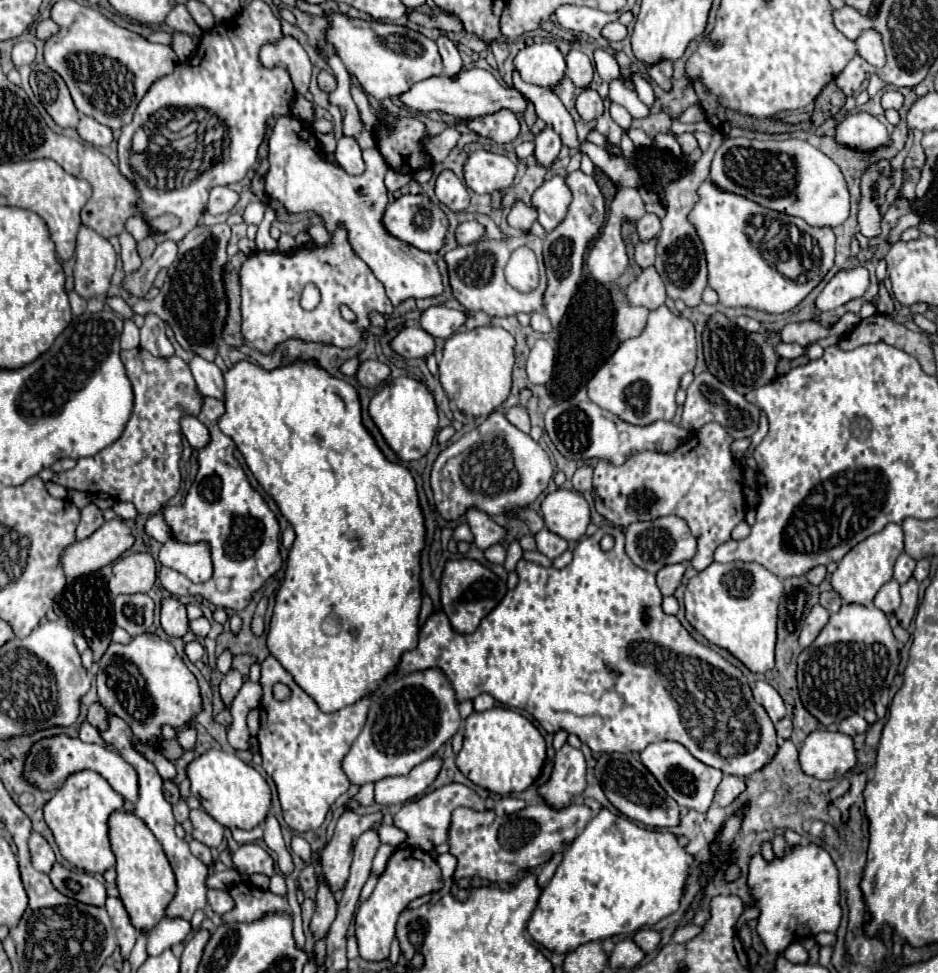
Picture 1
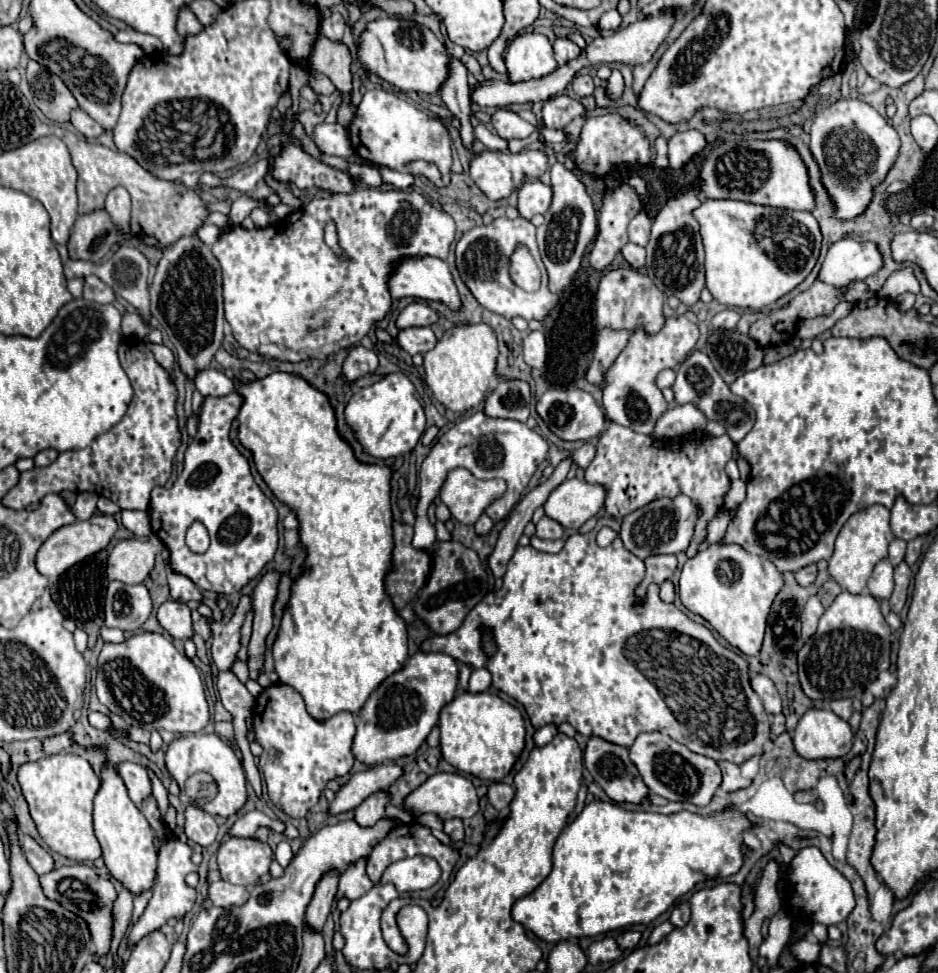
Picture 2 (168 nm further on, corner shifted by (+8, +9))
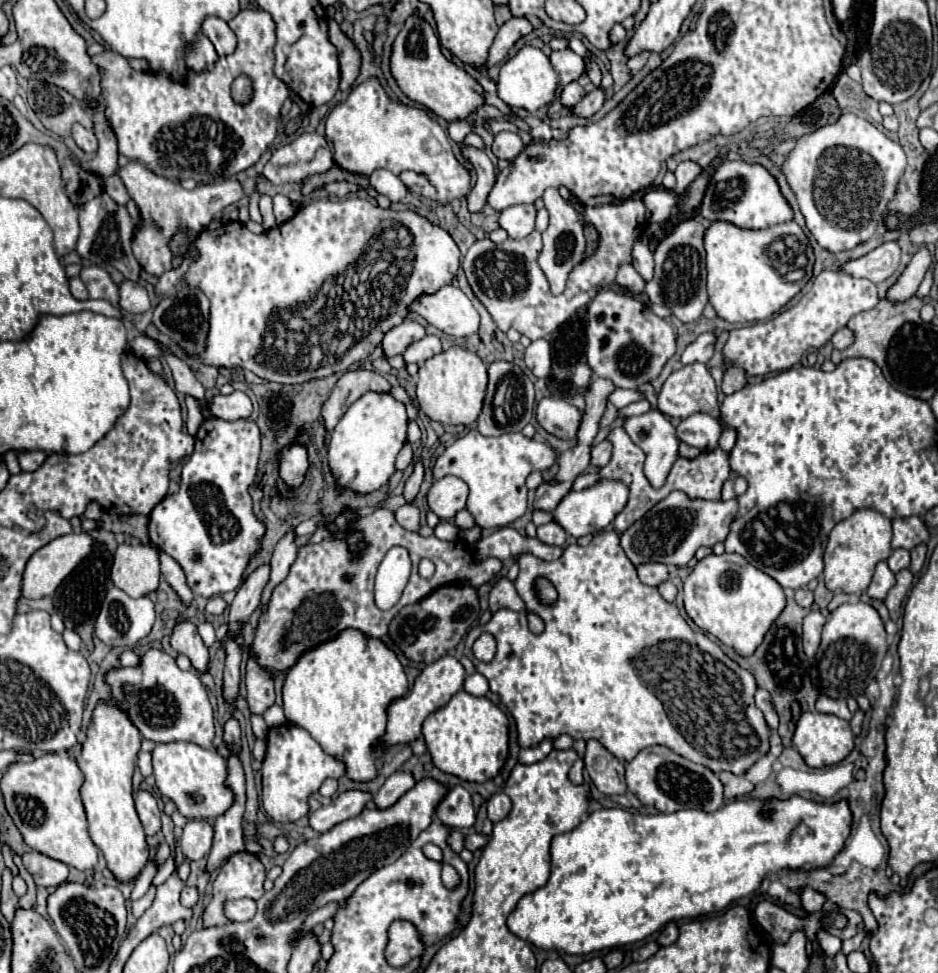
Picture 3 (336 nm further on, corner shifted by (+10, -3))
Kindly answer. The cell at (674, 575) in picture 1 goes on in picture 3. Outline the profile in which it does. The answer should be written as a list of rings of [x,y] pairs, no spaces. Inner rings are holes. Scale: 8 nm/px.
[[[642,563],[642,565],[636,565],[636,573],[638,573],[642,583],[652,585],[652,587],[656,587],[662,581],[668,579],[668,567],[662,565],[662,563]]]

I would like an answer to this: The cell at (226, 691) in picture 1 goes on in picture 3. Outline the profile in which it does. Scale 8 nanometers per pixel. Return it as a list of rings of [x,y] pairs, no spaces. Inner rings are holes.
[[[260,565],[242,581],[242,585],[236,591],[234,603],[230,605],[230,625],[228,625],[230,633],[238,635],[242,625],[252,615],[252,611],[260,605],[262,591],[268,579],[270,579],[270,565]]]

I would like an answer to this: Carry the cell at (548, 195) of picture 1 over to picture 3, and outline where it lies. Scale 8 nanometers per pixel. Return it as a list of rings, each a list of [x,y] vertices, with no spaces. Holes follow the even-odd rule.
[[[514,205],[510,209],[500,211],[498,225],[508,233],[510,239],[522,239],[534,231],[534,205]]]

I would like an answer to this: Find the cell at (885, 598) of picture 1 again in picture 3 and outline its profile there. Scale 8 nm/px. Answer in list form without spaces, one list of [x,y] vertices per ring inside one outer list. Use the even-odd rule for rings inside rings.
[[[880,561],[876,565],[876,569],[874,569],[874,577],[872,577],[872,583],[868,585],[866,593],[872,599],[884,599],[892,585],[894,585],[894,573],[890,571],[890,567],[888,567],[886,561]]]

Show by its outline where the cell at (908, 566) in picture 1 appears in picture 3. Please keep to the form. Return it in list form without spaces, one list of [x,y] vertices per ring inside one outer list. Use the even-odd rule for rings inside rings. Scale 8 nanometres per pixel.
[[[894,549],[892,555],[890,555],[890,559],[888,559],[888,567],[894,573],[898,573],[902,569],[908,569],[910,567],[910,551],[906,551],[906,549]]]

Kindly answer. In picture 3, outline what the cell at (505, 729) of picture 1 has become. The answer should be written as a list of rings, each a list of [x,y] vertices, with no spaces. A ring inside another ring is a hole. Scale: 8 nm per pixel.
[[[458,691],[444,707],[428,715],[422,735],[434,765],[466,781],[490,781],[508,757],[508,717],[486,697]]]

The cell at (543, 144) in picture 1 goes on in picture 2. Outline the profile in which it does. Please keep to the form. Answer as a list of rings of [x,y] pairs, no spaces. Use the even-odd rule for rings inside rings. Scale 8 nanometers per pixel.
[[[568,95],[550,97],[542,107],[542,125],[548,129],[564,129],[572,119],[584,113],[580,101],[570,99]]]

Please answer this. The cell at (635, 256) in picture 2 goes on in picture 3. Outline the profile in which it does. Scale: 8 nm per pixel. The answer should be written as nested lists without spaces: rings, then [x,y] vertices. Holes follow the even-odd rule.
[[[620,265],[618,275],[616,275],[616,283],[620,287],[624,287],[626,291],[630,291],[632,295],[640,295],[644,291],[644,281],[640,277],[640,273],[632,267],[632,265]]]

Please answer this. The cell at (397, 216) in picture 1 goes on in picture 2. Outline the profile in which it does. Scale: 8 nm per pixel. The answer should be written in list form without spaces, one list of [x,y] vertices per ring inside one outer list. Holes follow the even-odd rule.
[[[360,187],[356,193],[350,195],[330,195],[324,199],[312,199],[306,207],[300,207],[298,211],[290,213],[284,221],[278,221],[266,229],[242,229],[242,227],[234,227],[228,229],[228,233],[224,231],[218,239],[216,245],[212,245],[212,251],[216,253],[220,265],[222,265],[222,273],[224,273],[224,313],[226,319],[232,327],[232,333],[236,337],[236,341],[246,347],[248,351],[254,351],[258,355],[266,355],[266,357],[274,357],[274,359],[286,359],[286,361],[302,361],[302,359],[324,359],[328,355],[338,353],[340,349],[358,345],[360,339],[380,321],[386,317],[386,313],[392,307],[392,299],[388,293],[388,273],[392,273],[392,265],[400,259],[400,257],[414,257],[414,255],[432,255],[432,257],[440,257],[446,259],[448,255],[448,247],[454,241],[454,219],[444,213],[442,209],[436,209],[424,195],[416,193],[416,191],[400,191],[400,189],[392,189],[392,191],[380,191],[380,189],[366,189]],[[326,221],[334,221],[336,229],[338,229],[338,237],[340,237],[340,245],[344,249],[344,253],[350,257],[350,261],[340,261],[324,243],[324,223]]]

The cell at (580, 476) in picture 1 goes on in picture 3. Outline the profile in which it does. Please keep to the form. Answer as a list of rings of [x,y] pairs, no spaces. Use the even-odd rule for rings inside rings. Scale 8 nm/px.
[[[608,439],[594,445],[594,449],[592,449],[592,465],[604,467],[610,461],[610,457],[612,457],[612,443]]]

